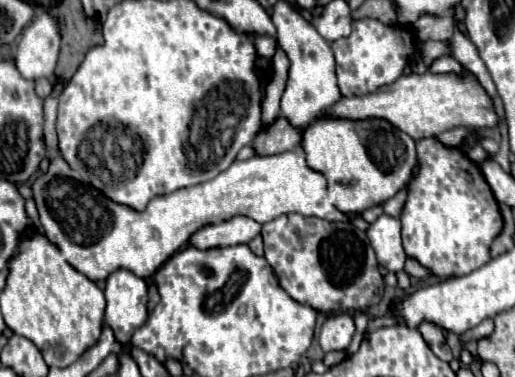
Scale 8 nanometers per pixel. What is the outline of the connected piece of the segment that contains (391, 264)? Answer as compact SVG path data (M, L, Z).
M382 213L368 229L368 239L376 251L378 261L388 271L404 269L406 251L402 247L402 223L396 217Z

